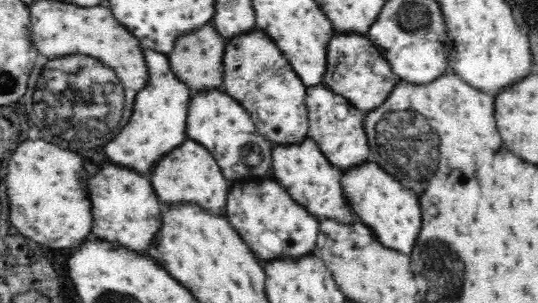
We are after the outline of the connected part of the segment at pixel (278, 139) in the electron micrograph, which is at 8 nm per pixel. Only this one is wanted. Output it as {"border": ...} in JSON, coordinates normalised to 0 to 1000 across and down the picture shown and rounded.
{"border":[[[472,96],[422,132],[414,221],[414,300],[454,350],[483,446],[513,482],[556,475],[571,455],[574,380],[567,320],[572,290],[498,112]]]}

